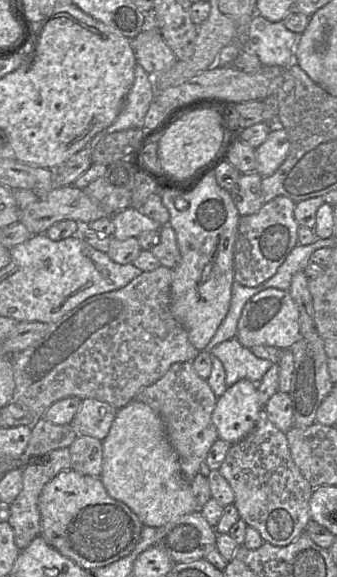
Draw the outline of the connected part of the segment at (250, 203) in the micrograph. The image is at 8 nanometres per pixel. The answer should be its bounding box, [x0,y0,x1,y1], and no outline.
[230,171,265,216]

